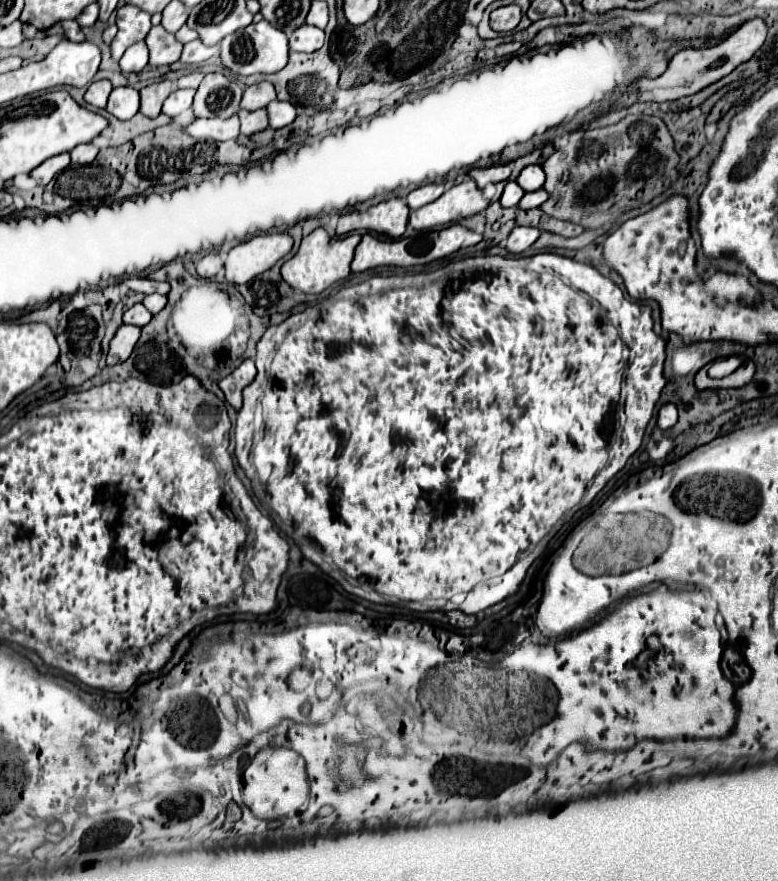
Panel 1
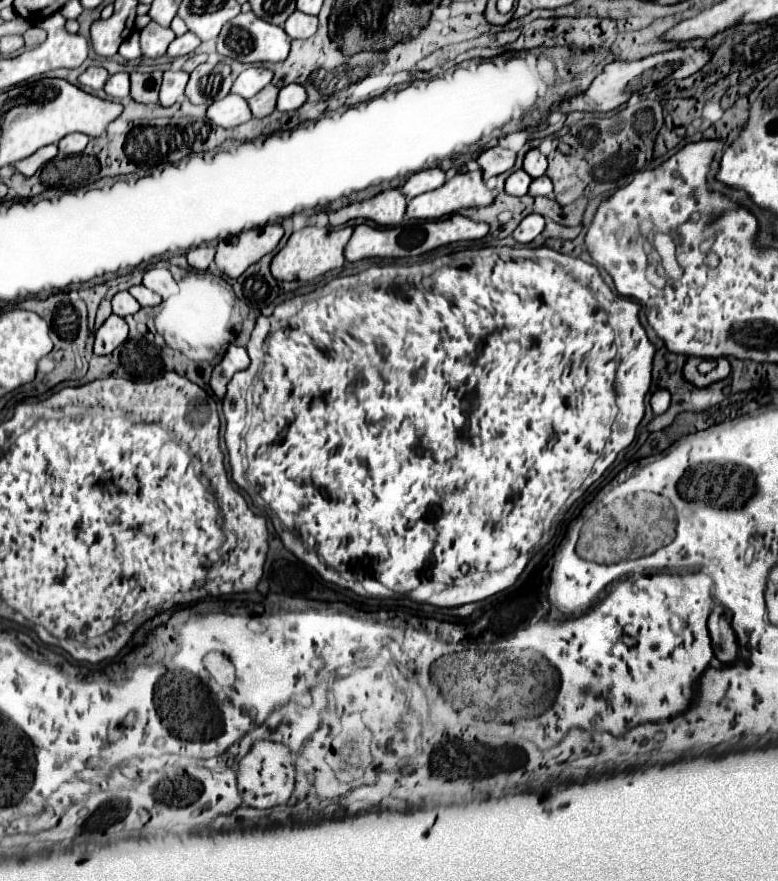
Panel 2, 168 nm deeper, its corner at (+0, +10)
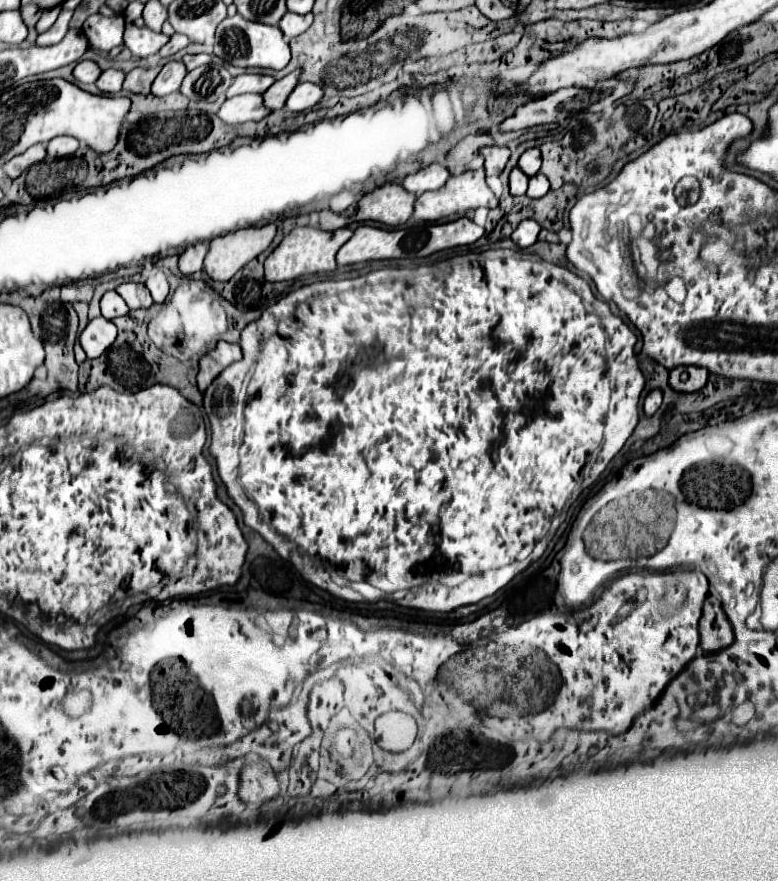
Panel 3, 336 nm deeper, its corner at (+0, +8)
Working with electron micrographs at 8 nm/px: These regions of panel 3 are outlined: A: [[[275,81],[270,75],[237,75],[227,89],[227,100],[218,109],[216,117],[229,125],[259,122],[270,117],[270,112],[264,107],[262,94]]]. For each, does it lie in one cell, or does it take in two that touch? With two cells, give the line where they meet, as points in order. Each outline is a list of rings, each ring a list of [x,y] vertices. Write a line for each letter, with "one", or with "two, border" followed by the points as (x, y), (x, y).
A: two, border (261, 94), (244, 92), (227, 98)

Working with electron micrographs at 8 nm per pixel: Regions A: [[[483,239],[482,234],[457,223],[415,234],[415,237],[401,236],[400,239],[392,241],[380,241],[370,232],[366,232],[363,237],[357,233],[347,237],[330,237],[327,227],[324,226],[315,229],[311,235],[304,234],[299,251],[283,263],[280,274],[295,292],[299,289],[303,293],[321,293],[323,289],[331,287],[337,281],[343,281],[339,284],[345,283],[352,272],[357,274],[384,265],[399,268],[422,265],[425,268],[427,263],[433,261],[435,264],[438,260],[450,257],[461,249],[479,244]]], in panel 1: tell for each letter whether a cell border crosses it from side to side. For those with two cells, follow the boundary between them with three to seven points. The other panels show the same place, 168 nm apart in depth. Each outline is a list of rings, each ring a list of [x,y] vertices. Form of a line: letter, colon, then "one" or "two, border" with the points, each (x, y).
A: two, border (362, 237), (353, 251), (353, 257), (349, 266), (352, 271)

